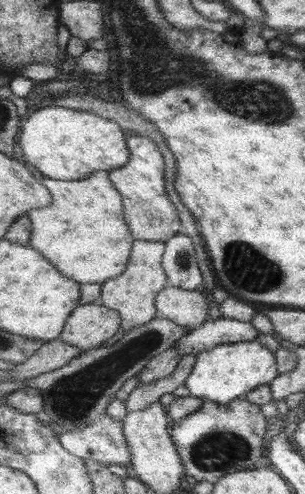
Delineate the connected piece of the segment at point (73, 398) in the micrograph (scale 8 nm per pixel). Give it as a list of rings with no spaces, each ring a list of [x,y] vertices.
[[[154,319],[151,323],[126,331],[125,335],[110,347],[97,347],[96,349],[83,351],[65,366],[36,376],[34,379],[27,379],[25,386],[41,390],[45,399],[44,412],[50,417],[53,424],[59,425],[63,431],[83,430],[86,426],[91,426],[98,418],[103,418],[108,414],[109,403],[129,378],[139,374],[145,368],[147,362],[154,356],[173,347],[182,336],[189,334],[191,329],[193,327],[181,326],[169,319]]]

